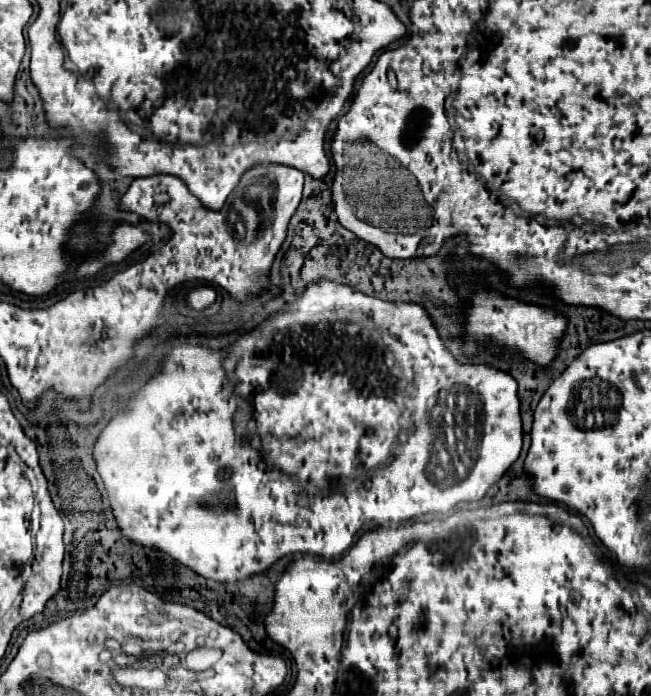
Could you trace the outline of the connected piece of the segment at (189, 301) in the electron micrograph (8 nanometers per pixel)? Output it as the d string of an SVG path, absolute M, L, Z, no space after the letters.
M197 285L190 293L186 293L186 297L184 297L186 305L190 309L194 309L194 311L208 309L210 305L214 305L214 299L216 299L216 291L210 285Z

